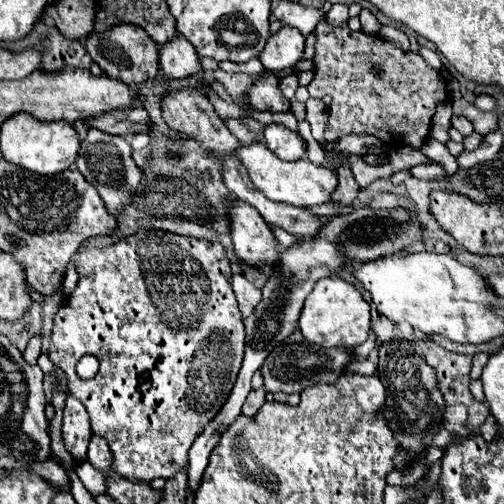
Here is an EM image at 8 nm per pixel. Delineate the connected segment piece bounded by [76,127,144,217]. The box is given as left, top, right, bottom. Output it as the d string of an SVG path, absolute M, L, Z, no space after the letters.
M88 127L86 137L80 141L76 167L84 175L84 179L100 193L112 217L116 217L128 205L128 201L132 201L132 197L138 193L138 187L144 179L144 171L132 159L130 143L124 137L116 137L116 135L110 135L92 127Z

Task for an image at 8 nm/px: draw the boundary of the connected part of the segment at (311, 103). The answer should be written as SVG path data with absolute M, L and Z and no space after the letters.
M308 99L306 101L306 121L310 123L310 129L312 129L312 135L314 139L320 143L320 145L326 145L326 139L324 139L324 127L328 123L328 113L326 113L326 105L318 99Z

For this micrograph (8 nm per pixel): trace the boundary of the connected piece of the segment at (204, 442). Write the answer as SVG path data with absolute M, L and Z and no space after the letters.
M362 205L362 209L352 209L346 215L330 217L324 229L320 229L320 237L312 237L312 241L302 239L298 245L292 245L290 249L282 253L280 261L268 273L268 281L262 287L260 303L256 305L254 313L244 319L246 351L244 351L244 361L242 361L242 369L238 373L236 385L228 401L220 409L220 413L204 427L204 431L196 437L194 445L190 447L190 461L188 461L190 491L194 491L196 485L200 483L202 473L208 465L210 451L218 443L218 435L240 415L242 403L252 389L250 387L252 375L260 369L268 353L298 327L298 317L300 317L304 299L314 289L314 283L322 277L336 275L340 269L354 265L354 261L368 263L384 255L408 251L408 247L422 241L422 237L424 237L424 225L412 211L404 207L388 211L388 209L372 209Z

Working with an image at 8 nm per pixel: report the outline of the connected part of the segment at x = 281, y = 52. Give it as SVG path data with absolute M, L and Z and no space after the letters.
M282 27L276 35L272 35L264 51L260 53L260 61L268 71L282 71L292 67L302 59L304 53L304 37L294 27Z

